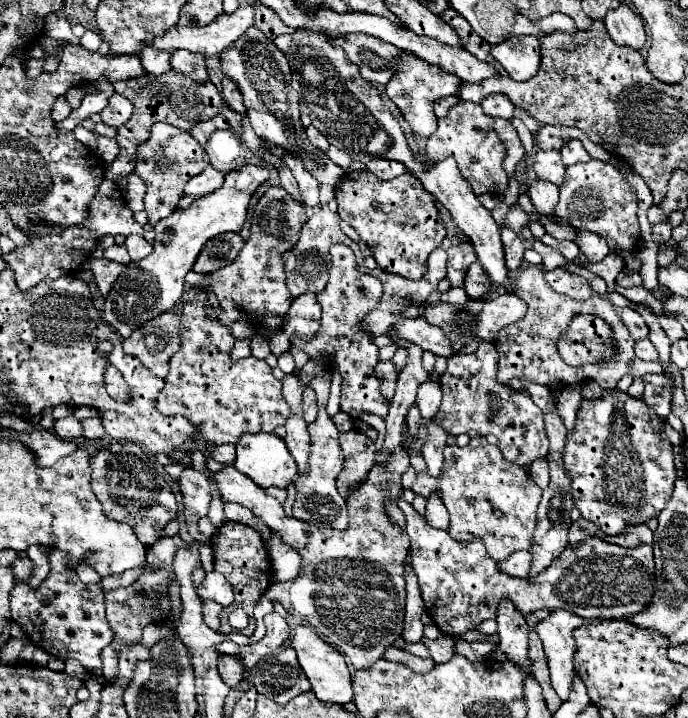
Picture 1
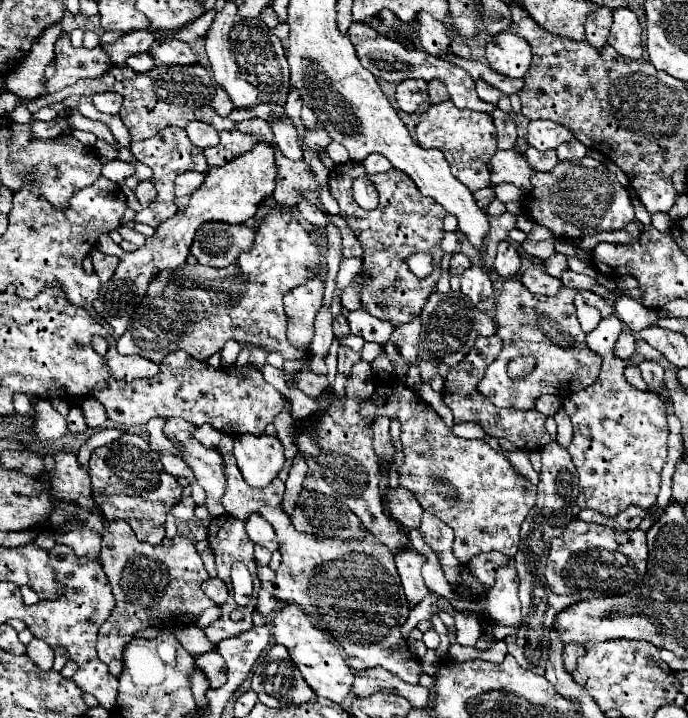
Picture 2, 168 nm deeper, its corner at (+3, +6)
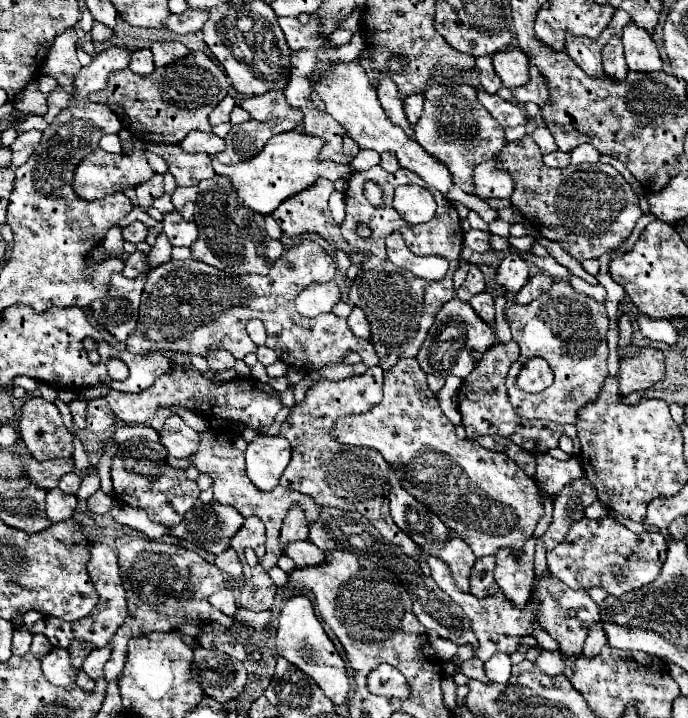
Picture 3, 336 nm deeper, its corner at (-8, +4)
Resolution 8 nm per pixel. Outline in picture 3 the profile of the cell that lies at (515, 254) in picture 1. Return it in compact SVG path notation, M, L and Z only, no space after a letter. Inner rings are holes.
M510 254L496 268L496 284L506 292L516 294L528 282L528 262L516 254Z

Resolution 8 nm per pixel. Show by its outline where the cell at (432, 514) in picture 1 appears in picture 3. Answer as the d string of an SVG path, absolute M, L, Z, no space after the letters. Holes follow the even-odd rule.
M450 532L450 540L444 546L436 546L436 544L426 544L422 548L426 554L432 556L442 556L444 562L448 564L452 578L456 582L456 586L460 590L468 590L468 574L472 570L472 564L476 560L476 556L472 554L472 550L464 544L462 538L458 538L454 532Z

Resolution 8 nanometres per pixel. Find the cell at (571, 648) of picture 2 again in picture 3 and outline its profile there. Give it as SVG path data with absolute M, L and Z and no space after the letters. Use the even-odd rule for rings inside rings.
M596 622L590 632L588 632L588 638L586 638L586 644L584 644L584 656L596 656L602 652L602 648L608 646L608 638L604 636L604 628L600 622Z

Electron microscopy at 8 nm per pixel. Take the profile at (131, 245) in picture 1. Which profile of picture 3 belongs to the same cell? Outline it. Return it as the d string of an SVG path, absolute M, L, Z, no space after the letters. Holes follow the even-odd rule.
M132 222L128 228L122 230L122 236L124 236L126 242L134 242L134 244L138 244L138 242L144 242L144 240L146 240L146 236L148 236L148 228L146 228L142 222Z

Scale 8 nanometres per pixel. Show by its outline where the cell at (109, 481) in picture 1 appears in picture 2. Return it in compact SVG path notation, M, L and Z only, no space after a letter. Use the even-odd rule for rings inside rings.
M125 432L113 446L93 450L89 460L89 476L93 482L93 500L103 510L105 518L115 522L123 520L131 526L137 540L159 544L165 538L165 514L179 500L181 486L165 472L157 452L139 434Z

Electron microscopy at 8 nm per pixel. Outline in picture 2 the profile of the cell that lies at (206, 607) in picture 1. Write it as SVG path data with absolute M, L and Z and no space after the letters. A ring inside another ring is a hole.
M107 522L107 532L101 546L101 564L113 588L117 602L115 606L127 608L127 622L111 624L111 614L109 620L99 628L97 654L99 660L109 666L113 676L121 674L121 654L137 630L143 630L145 626L173 630L185 624L193 624L205 608L215 606L215 602L207 598L199 588L201 582L209 578L209 574L203 568L193 542L185 536L165 538L163 542L151 546L147 542L139 542L125 522Z

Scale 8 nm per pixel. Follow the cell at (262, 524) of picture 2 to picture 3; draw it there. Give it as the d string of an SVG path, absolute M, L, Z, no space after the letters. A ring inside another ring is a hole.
M304 540L304 542L292 542L288 544L286 548L286 554L296 562L296 566L320 566L320 564L326 564L326 552L312 546L310 540Z

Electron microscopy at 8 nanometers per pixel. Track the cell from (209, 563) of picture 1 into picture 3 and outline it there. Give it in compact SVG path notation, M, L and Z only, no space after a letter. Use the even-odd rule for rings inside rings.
M228 548L220 556L216 556L216 566L230 578L236 578L236 580L242 578L242 564L240 564L238 554L232 548Z

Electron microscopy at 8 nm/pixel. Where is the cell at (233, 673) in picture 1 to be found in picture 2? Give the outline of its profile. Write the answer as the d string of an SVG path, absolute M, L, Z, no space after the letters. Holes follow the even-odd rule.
M217 650L197 656L195 664L201 666L201 670L205 672L205 676L211 682L211 688L219 688L219 686L225 684L225 680L227 680L227 666L225 666L225 660L221 658L221 654L217 654Z

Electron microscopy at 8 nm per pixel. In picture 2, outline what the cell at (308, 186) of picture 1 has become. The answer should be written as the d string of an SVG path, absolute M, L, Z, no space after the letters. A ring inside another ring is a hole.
M275 120L275 122L271 122L271 130L275 134L275 142L277 142L279 150L287 158L293 158L293 160L303 158L303 152L297 144L297 132L295 132L295 126L291 120Z

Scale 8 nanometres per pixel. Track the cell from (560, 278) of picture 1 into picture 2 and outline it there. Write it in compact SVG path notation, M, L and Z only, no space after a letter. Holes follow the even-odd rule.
M531 266L523 272L521 276L521 282L535 294L547 294L547 296L553 296L557 294L557 290L563 288L563 282L561 278L553 278L549 276L541 266Z

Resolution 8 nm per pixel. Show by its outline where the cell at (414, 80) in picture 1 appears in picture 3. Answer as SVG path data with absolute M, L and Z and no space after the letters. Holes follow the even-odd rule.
M412 94L404 98L404 112L410 124L416 124L422 116L422 104L424 104L424 96L422 94Z

